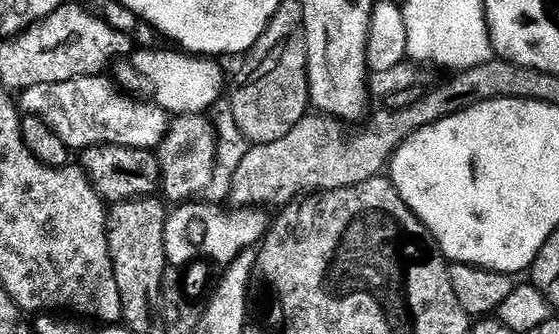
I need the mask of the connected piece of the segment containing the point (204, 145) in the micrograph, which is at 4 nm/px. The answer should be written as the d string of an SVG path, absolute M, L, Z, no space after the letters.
M204 113L182 114L170 121L165 138L155 150L161 169L159 190L162 195L166 194L164 197L170 203L188 203L204 195L216 170L217 139L218 132L214 123Z

